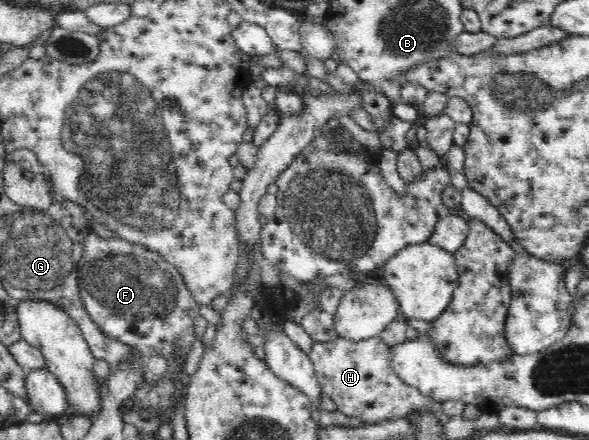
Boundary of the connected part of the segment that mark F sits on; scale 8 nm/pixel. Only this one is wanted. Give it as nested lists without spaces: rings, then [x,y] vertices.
[[[89,231],[76,274],[85,308],[106,335],[137,345],[146,357],[165,357],[168,374],[179,370],[169,363],[172,339],[179,337],[185,351],[189,351],[195,339],[193,318],[200,311],[198,301],[187,289],[175,265],[143,245],[116,237],[101,237]]]

